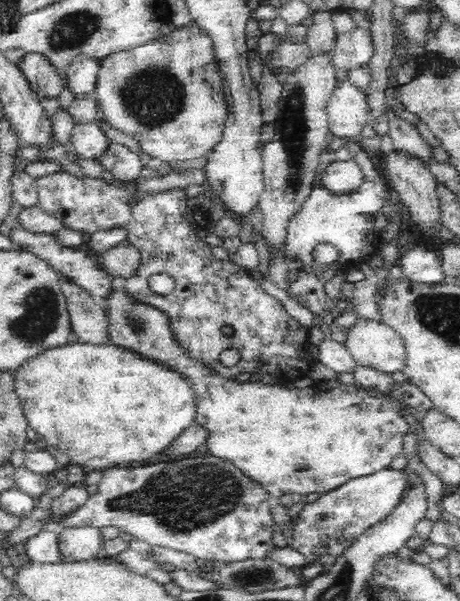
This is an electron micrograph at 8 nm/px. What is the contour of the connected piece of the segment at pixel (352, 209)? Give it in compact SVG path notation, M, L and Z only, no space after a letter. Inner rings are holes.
M348 140L338 150L329 150L325 147L321 151L318 164L316 180L309 200L303 204L302 210L299 210L299 213L287 223L282 252L288 259L299 260L311 266L313 248L318 243L333 244L339 251L339 258L331 268L344 274L350 267L365 262L377 250L380 234L375 229L375 219L383 205L388 203L388 186L375 168L371 156L356 140ZM346 160L355 161L361 166L365 180L355 192L338 195L324 187L321 174L328 164Z

